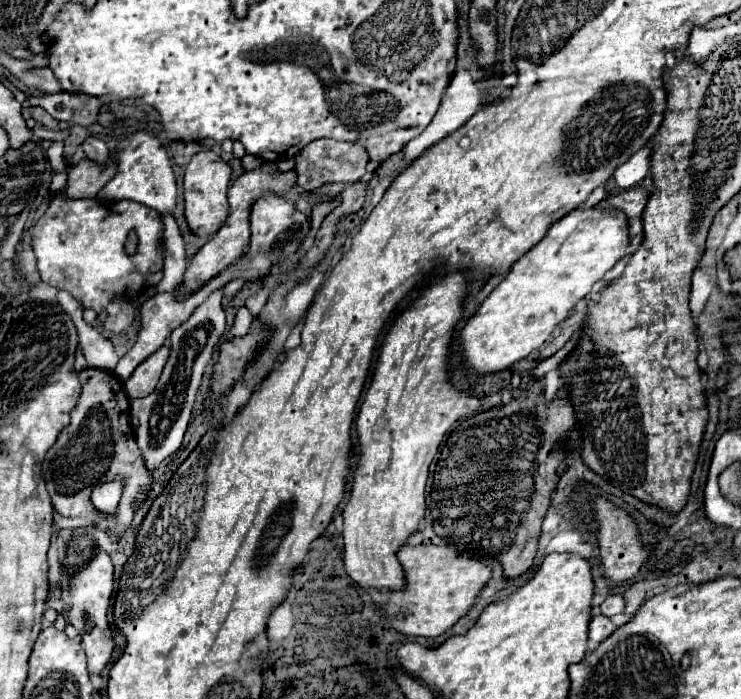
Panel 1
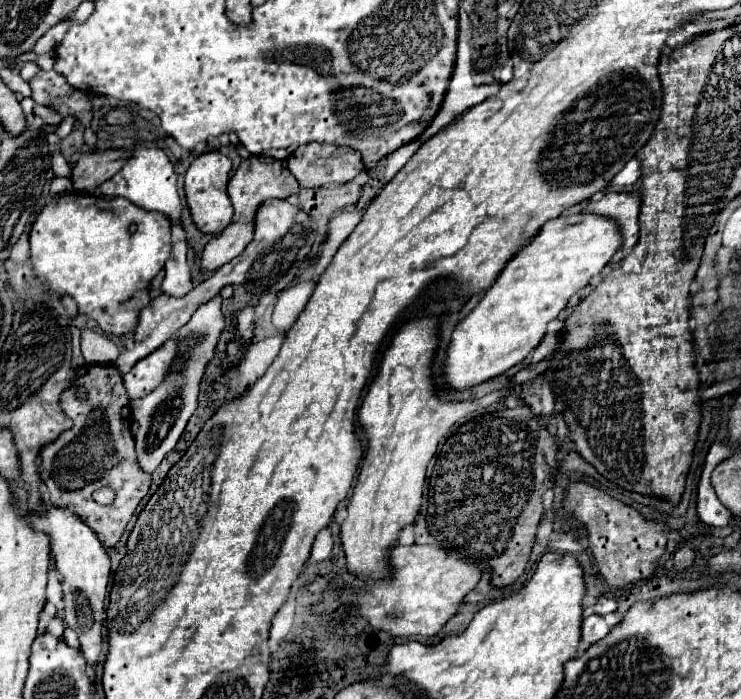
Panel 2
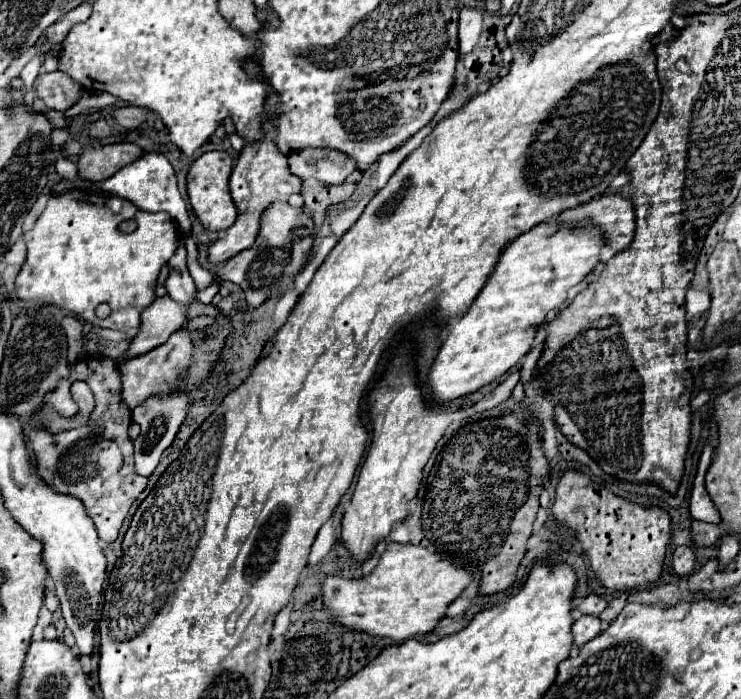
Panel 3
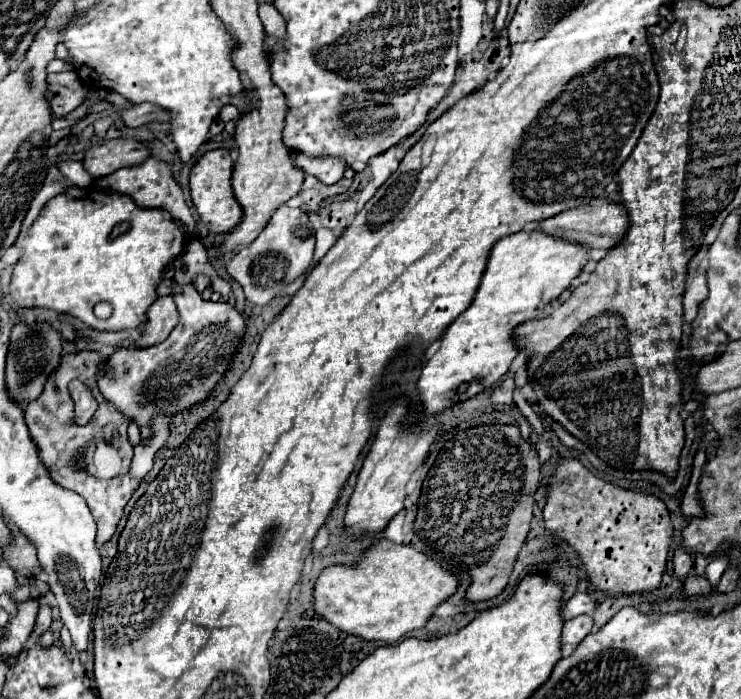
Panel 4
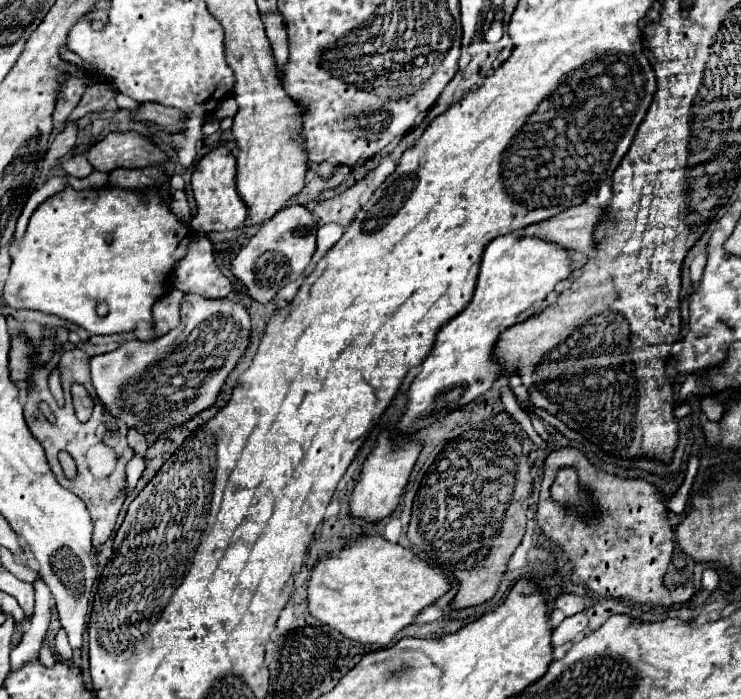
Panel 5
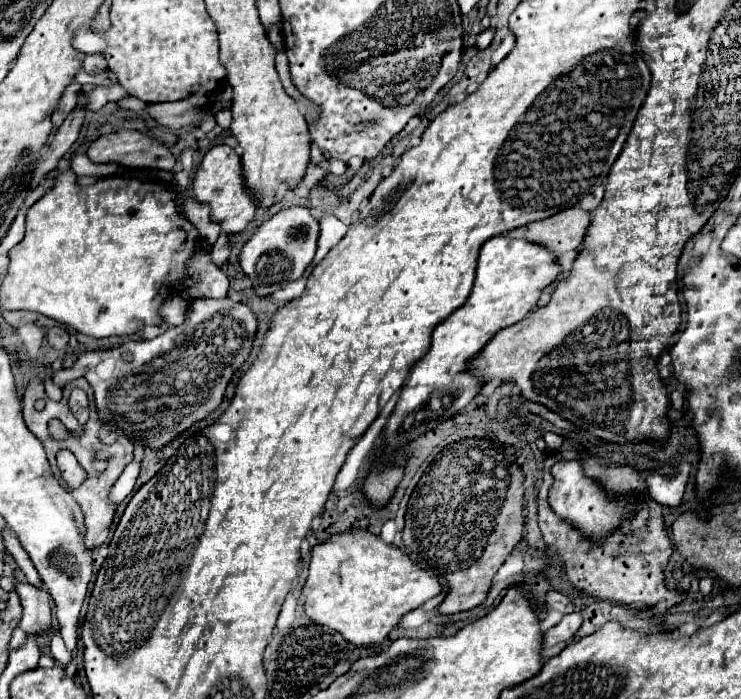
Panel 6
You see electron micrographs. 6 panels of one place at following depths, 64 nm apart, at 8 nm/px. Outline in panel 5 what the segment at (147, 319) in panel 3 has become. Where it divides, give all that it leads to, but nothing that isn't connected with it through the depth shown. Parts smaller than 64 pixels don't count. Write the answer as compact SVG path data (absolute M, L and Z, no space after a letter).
M173 289L156 302L156 308L152 310L152 314L154 314L154 330L158 336L170 332L180 324L180 304L183 296L182 291Z

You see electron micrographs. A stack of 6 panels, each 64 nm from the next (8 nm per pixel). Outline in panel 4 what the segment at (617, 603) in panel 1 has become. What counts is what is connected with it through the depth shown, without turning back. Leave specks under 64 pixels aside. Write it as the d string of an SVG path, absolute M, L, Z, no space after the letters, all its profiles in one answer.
M574 594L570 600L566 600L564 608L568 610L570 616L578 616L578 614L592 614L596 608L596 600L592 600L588 594Z

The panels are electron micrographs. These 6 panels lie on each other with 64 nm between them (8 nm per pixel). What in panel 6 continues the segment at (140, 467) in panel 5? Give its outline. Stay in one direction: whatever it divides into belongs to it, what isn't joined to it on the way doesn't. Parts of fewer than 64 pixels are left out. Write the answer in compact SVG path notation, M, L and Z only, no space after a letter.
M132 462L124 468L124 472L120 474L120 480L114 482L110 494L108 494L108 500L112 504L120 504L132 490L134 490L134 482L138 478L138 470L140 470L140 464L138 462Z

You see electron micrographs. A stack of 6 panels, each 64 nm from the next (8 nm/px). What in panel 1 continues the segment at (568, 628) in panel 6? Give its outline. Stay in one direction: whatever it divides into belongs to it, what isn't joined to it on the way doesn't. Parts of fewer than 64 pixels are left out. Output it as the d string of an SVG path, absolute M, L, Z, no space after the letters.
M594 616L588 626L588 650L594 650L614 630L616 630L616 626L606 616Z

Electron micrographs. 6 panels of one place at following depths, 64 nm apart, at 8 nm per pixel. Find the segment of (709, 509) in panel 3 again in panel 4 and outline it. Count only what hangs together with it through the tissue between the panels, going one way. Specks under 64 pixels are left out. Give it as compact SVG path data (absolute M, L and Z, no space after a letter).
M690 480L686 490L686 494L682 496L682 502L680 502L680 512L684 516L698 516L702 514L702 506L698 502L698 480Z

